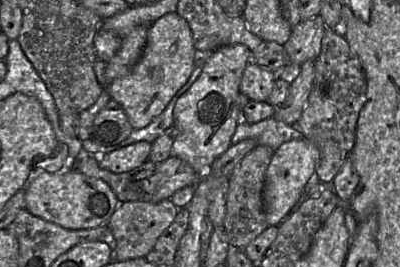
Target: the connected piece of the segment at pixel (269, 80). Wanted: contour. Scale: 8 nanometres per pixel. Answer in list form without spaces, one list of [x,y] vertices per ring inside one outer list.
[[[254,61],[249,62],[241,78],[240,93],[250,100],[266,102],[277,79],[277,74]]]

